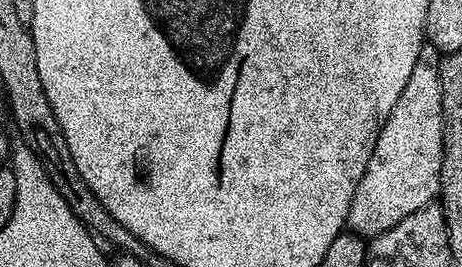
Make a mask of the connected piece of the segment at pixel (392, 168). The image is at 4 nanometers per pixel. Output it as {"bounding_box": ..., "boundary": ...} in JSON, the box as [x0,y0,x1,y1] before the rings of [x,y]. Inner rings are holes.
{"bounding_box":[347,42,443,238],"boundary":[[[429,42],[424,43],[419,49],[417,64],[413,66],[415,76],[409,74],[409,80],[419,80],[419,84],[405,82],[401,98],[397,98],[397,104],[379,131],[373,154],[353,194],[347,215],[350,231],[364,238],[389,230],[401,222],[401,218],[421,210],[436,199],[443,157],[440,59],[439,49]],[[423,100],[427,100],[427,104],[423,104]]]}

